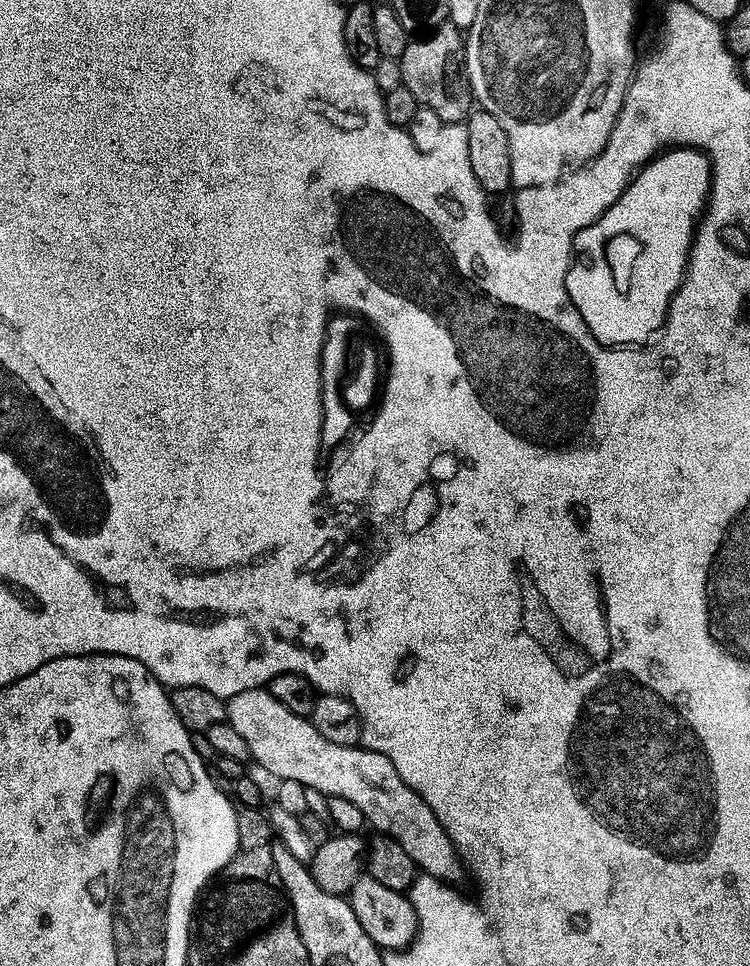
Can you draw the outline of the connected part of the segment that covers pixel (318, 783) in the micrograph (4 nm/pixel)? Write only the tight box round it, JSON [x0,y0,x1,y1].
[227,688,466,886]

